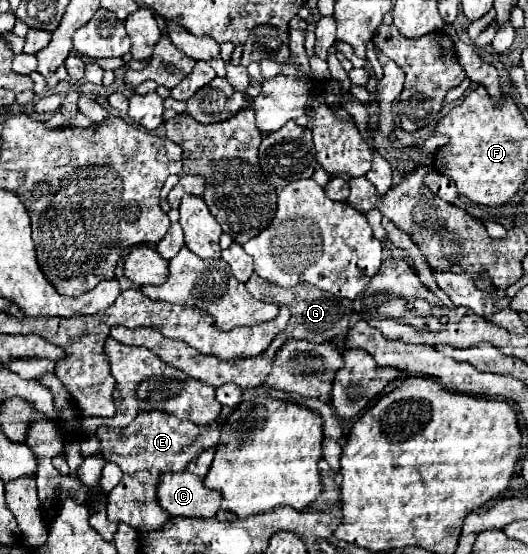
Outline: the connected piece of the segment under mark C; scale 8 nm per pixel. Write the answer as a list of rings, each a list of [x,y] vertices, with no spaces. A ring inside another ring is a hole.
[[[162,473],[158,479],[158,503],[172,517],[204,517],[204,519],[238,519],[220,507],[222,495],[206,489],[202,479],[182,473]]]

